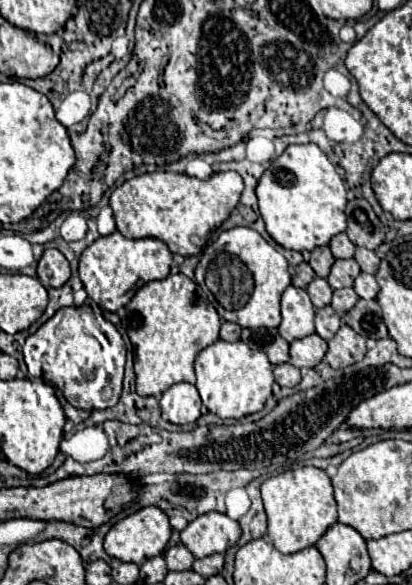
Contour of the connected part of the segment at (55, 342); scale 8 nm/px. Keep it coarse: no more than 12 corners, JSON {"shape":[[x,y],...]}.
{"shape":[[91,299],[24,342],[78,410],[116,406],[126,346]]}

